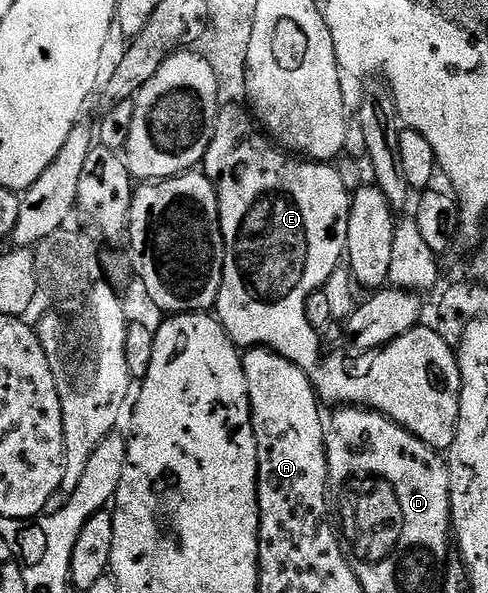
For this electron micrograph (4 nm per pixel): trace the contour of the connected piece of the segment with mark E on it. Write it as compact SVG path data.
M225 105L217 112L215 133L211 137L211 145L207 149L203 160L203 173L216 186L217 200L221 202L219 213L221 214L221 232L225 238L225 268L223 269L223 285L219 289L215 315L216 318L221 320L221 324L225 326L225 331L229 338L237 344L238 348L267 347L270 351L278 351L285 359L290 359L292 363L299 365L301 369L311 376L318 400L322 404L356 405L358 407L367 407L371 411L378 411L389 419L395 420L399 426L408 429L412 435L419 437L436 451L448 452L449 448L453 446L457 436L457 426L459 425L461 367L457 363L457 351L440 336L437 329L432 326L429 328L424 327L424 325L418 325L413 330L403 333L399 338L391 340L384 347L362 354L357 357L359 359L355 360L354 363L349 359L344 359L341 355L329 355L326 359L321 359L321 339L317 336L320 334L318 328L312 327L307 321L305 306L307 305L307 297L311 297L311 293L322 290L333 271L342 266L343 256L346 254L345 246L347 245L347 229L349 228L351 190L344 185L336 166L330 165L328 162L310 161L308 158L298 157L296 154L282 149L258 126L254 116L244 106Z

